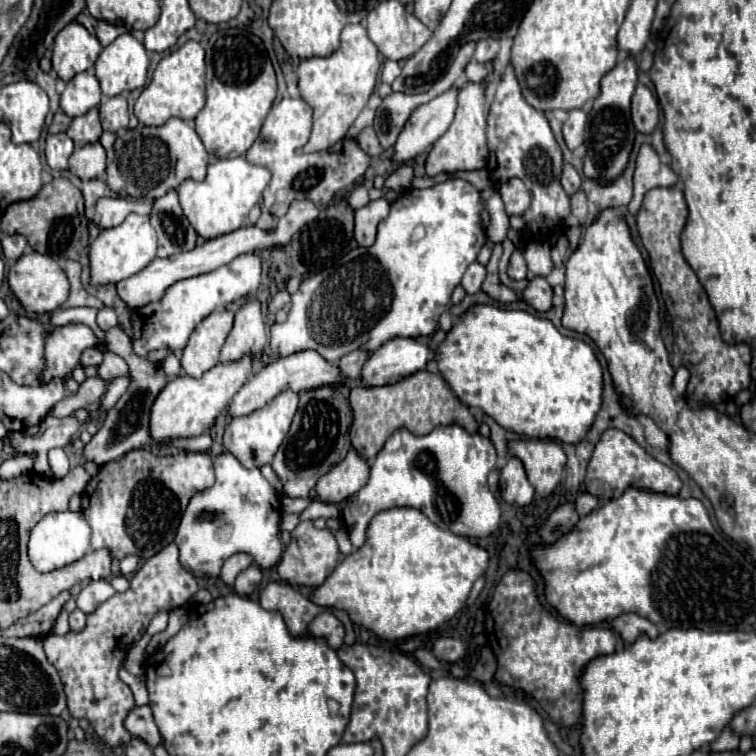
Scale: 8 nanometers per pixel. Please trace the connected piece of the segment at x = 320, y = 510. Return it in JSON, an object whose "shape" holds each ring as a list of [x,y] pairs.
{"shape":[[[318,499],[311,501],[309,506],[300,514],[300,521],[316,520],[318,518],[338,518],[339,511],[333,504],[324,503]]]}

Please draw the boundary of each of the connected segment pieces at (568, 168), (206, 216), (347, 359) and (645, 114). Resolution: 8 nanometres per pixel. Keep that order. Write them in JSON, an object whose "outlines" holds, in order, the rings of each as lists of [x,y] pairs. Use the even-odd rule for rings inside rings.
{"outlines":[[[[563,165],[563,175],[561,175],[561,185],[565,189],[567,195],[573,195],[577,191],[581,191],[581,175],[573,169],[573,165]]],[[[245,157],[217,159],[209,165],[205,181],[187,179],[179,185],[179,201],[185,217],[195,227],[197,235],[203,239],[215,239],[237,231],[247,223],[249,211],[259,203],[267,183],[271,181],[271,171],[261,165],[247,163]]],[[[359,349],[359,351],[351,351],[343,359],[339,359],[337,367],[339,367],[343,379],[357,379],[359,371],[361,371],[361,367],[363,367],[363,363],[365,363],[367,357],[369,357],[369,351],[361,351]]],[[[637,85],[635,95],[631,99],[631,119],[639,133],[653,133],[659,121],[659,105],[653,93],[645,85]]]]}

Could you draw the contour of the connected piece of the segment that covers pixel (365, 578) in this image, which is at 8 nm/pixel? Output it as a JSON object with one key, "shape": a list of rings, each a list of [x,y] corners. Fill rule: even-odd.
{"shape":[[[393,507],[387,511],[379,511],[371,519],[365,545],[337,563],[335,571],[323,581],[323,585],[311,591],[311,599],[315,599],[319,607],[347,611],[349,619],[355,625],[373,631],[381,639],[401,641],[405,637],[433,631],[453,619],[455,613],[465,605],[473,581],[485,573],[487,561],[489,555],[485,549],[471,545],[461,535],[439,529],[421,511],[411,507]]]}

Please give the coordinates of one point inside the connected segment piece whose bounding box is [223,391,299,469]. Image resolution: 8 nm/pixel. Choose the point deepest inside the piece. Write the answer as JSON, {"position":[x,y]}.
{"position":[253,439]}

